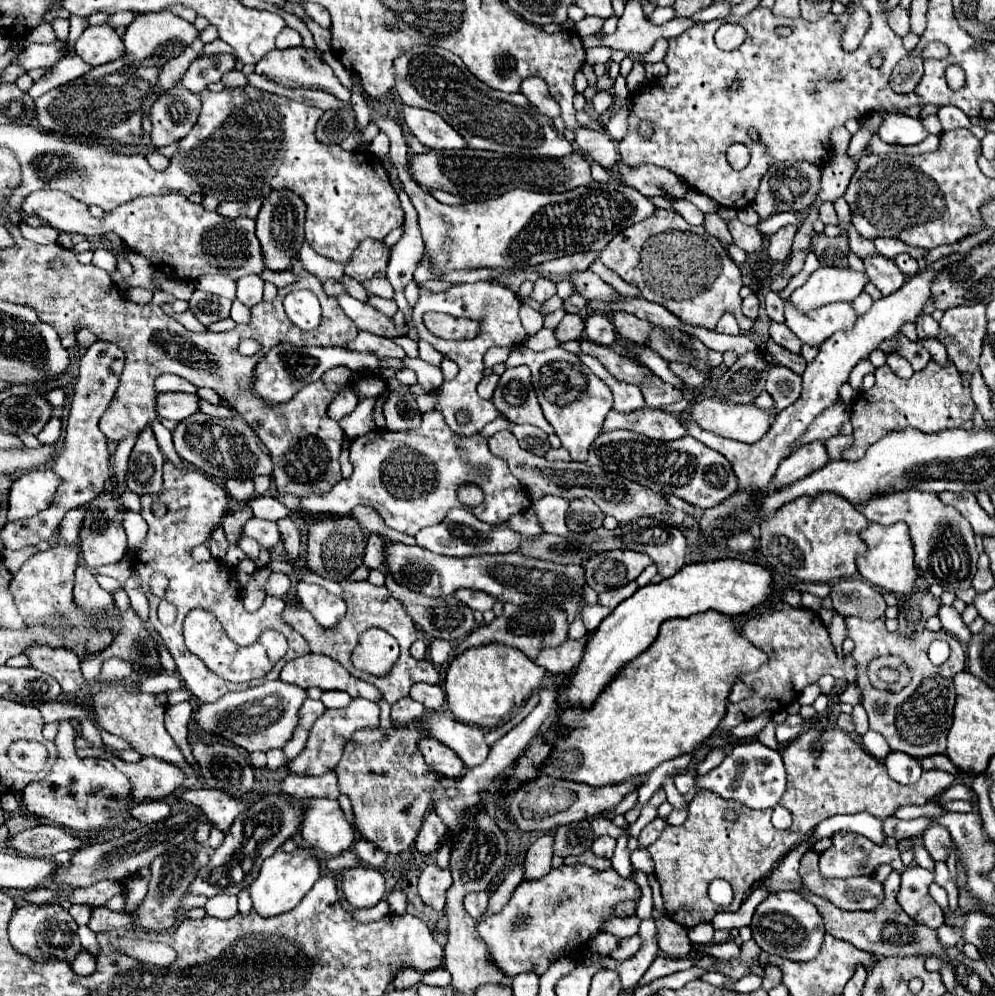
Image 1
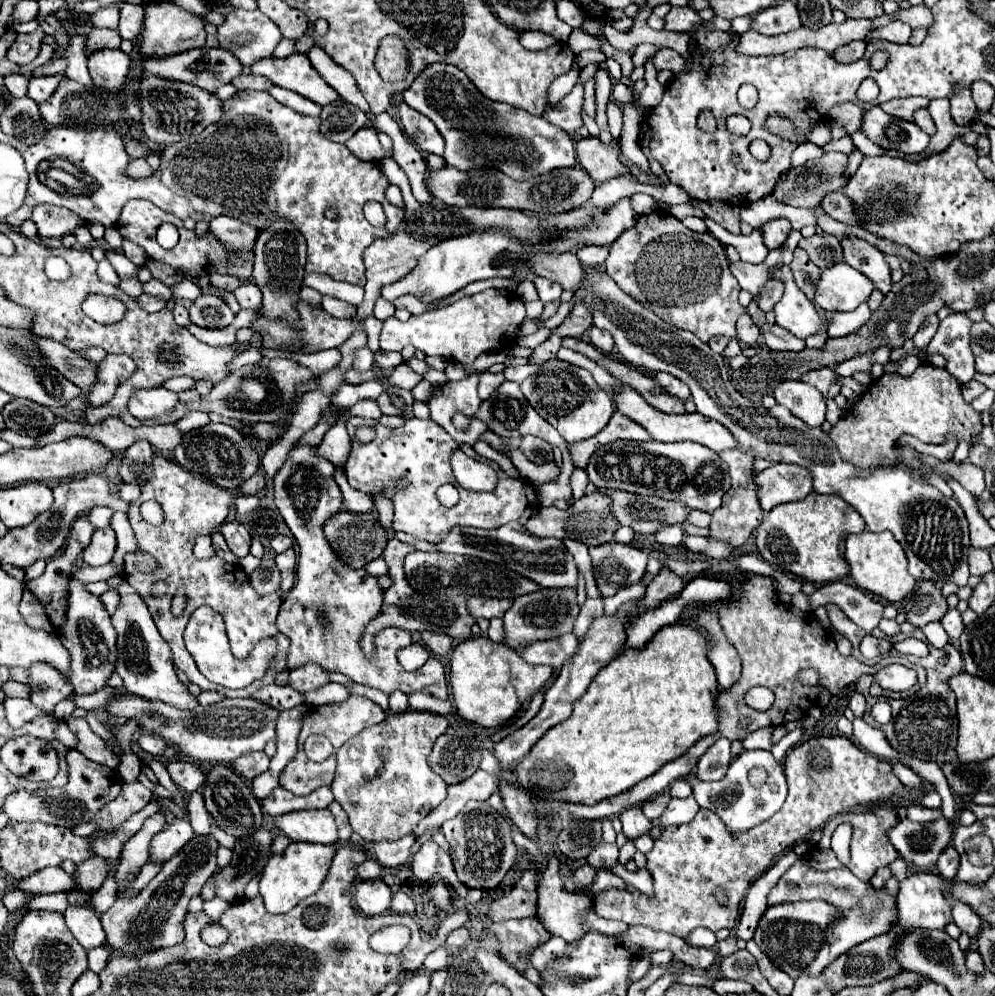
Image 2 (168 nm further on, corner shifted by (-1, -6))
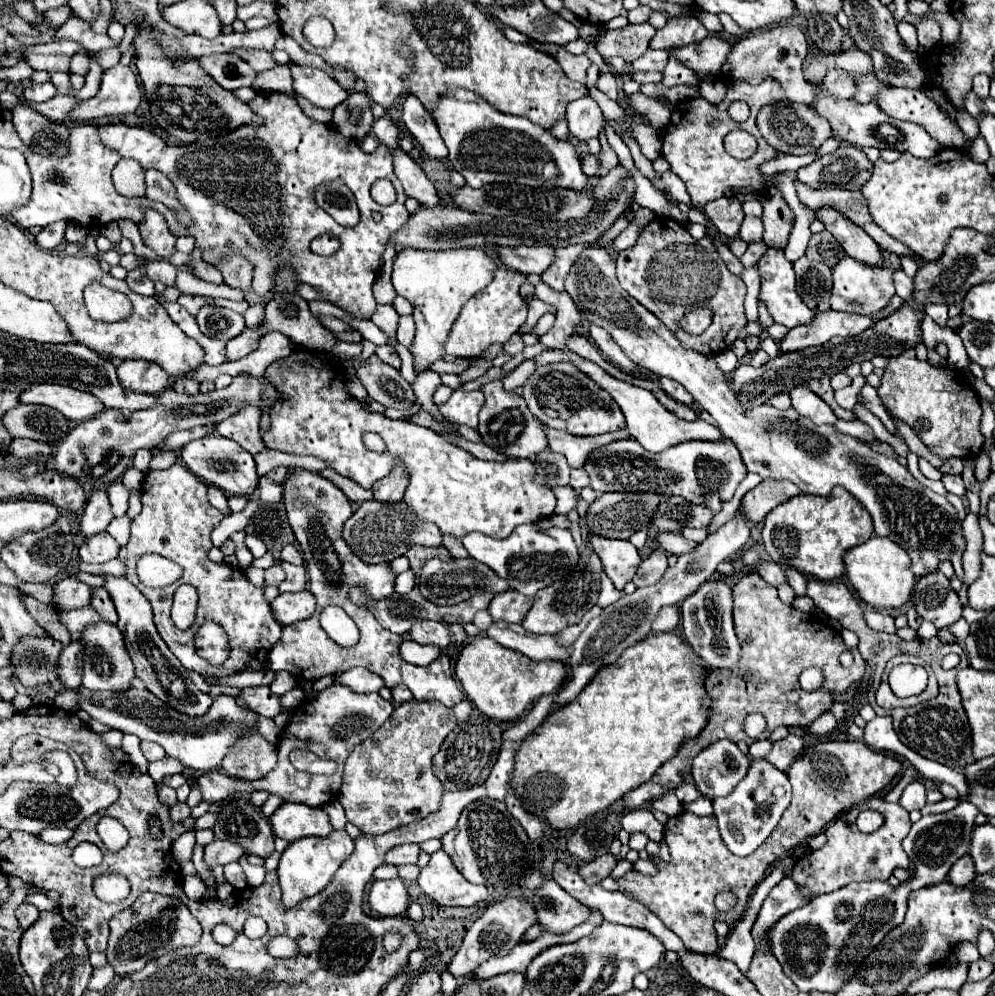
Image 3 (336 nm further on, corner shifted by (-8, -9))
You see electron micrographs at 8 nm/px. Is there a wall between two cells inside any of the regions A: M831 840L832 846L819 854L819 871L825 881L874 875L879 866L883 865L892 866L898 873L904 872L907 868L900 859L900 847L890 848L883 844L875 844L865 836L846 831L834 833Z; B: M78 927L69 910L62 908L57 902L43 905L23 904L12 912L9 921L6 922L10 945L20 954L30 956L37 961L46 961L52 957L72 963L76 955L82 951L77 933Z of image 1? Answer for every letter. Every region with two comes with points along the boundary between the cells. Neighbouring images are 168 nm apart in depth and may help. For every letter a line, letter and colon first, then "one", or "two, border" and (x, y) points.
A: one
B: one

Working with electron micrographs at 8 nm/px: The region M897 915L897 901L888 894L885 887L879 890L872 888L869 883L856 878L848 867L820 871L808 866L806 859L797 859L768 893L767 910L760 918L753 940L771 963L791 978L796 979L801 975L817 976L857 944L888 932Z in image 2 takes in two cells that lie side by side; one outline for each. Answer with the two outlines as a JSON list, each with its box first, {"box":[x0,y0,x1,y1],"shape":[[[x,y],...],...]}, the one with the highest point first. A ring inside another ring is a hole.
[{"box":[767,859,871,912],"shape":[[[797,859],[787,872],[783,874],[767,896],[767,907],[799,901],[826,900],[837,906],[839,910],[847,912],[858,905],[861,897],[871,890],[869,883],[864,883],[852,874],[848,867],[840,867],[829,871],[820,871],[808,866],[806,859]]]},{"box":[753,887,897,978],"shape":[[[885,887],[879,890],[872,888],[861,897],[858,905],[853,909],[843,912],[826,900],[799,901],[786,904],[778,904],[767,907],[763,917],[755,929],[753,940],[756,946],[775,964],[779,970],[783,970],[791,978],[799,978],[801,975],[817,976],[821,974],[829,964],[838,960],[839,956],[851,951],[857,944],[862,944],[867,940],[885,934],[892,928],[897,919],[897,901],[891,897]]]}]

